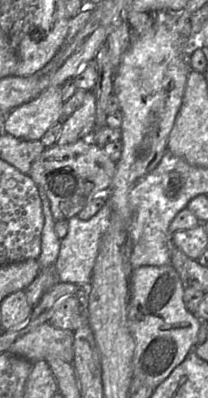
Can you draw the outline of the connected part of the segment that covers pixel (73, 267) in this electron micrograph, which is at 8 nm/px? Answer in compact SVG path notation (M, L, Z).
M107 196L103 208L91 219L83 221L78 216L68 219L68 232L61 240L59 255L54 265L58 281L75 284L81 289L89 286L100 243L110 224L111 215L112 207Z

